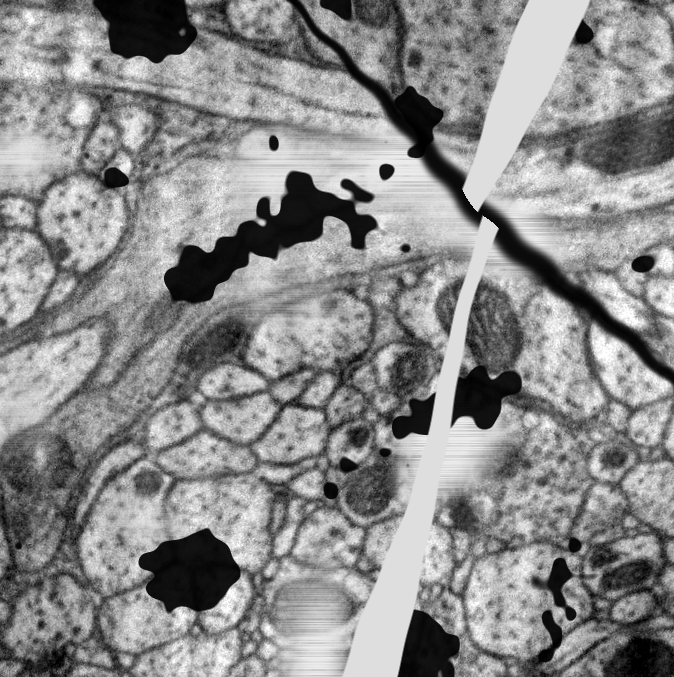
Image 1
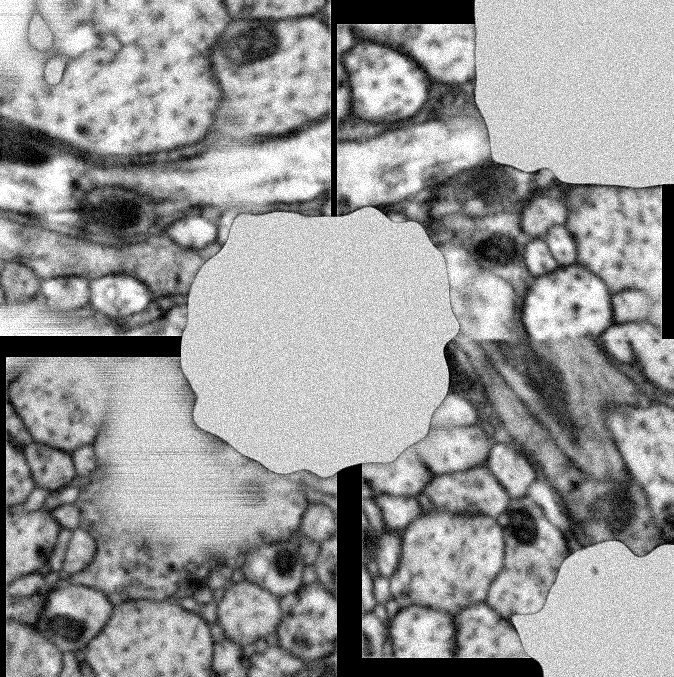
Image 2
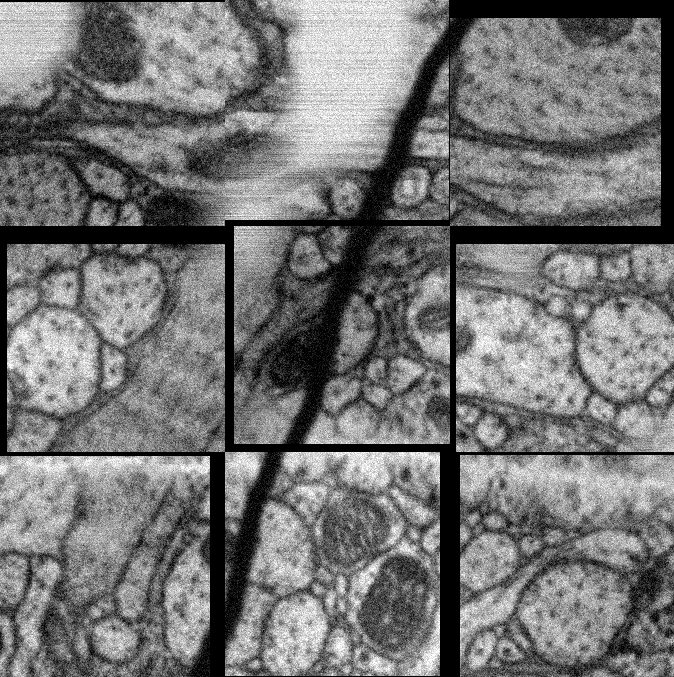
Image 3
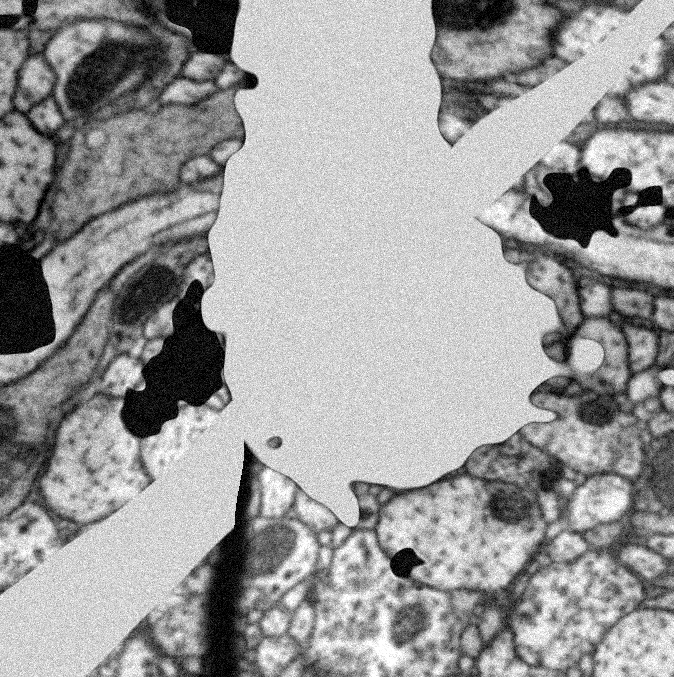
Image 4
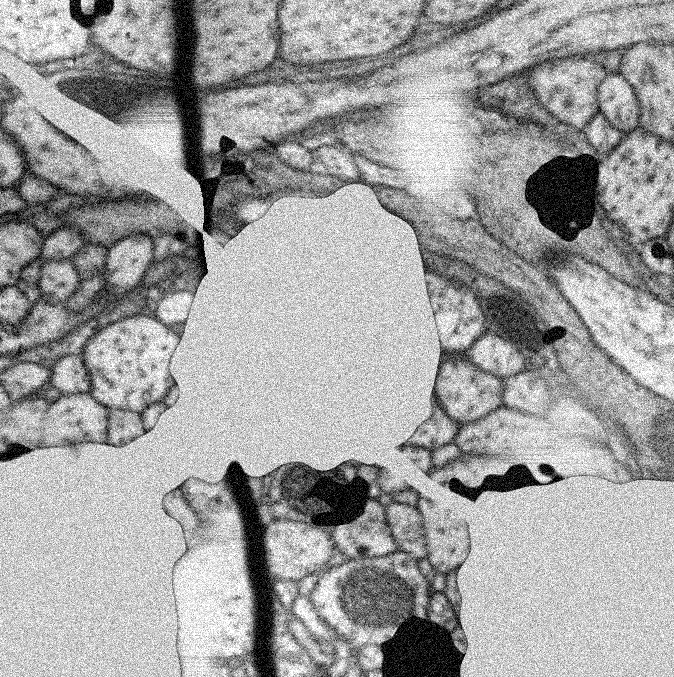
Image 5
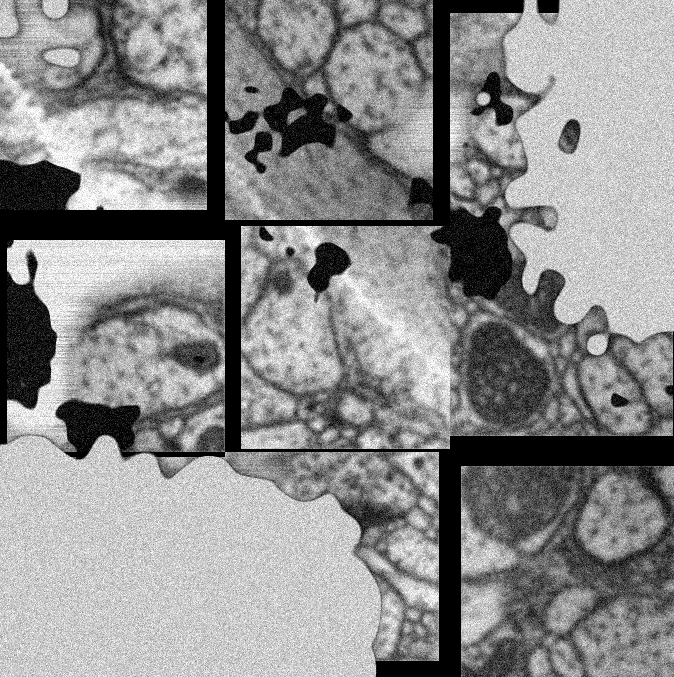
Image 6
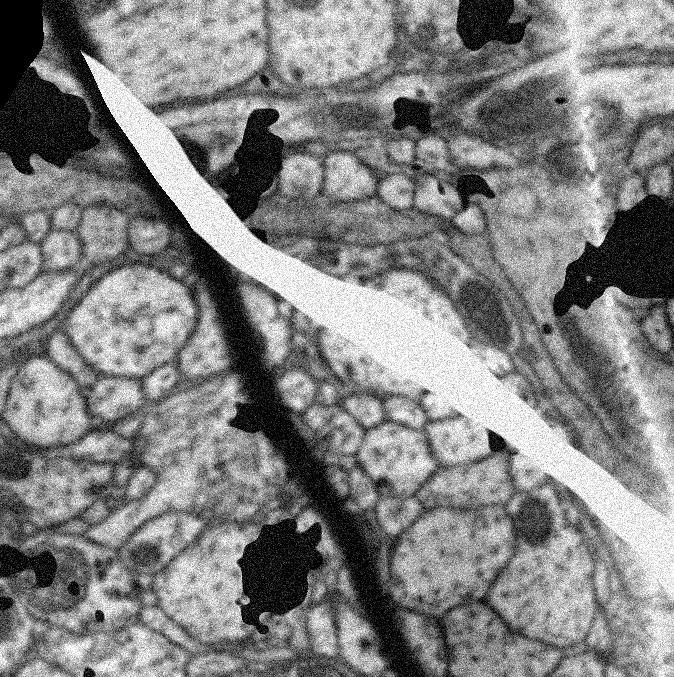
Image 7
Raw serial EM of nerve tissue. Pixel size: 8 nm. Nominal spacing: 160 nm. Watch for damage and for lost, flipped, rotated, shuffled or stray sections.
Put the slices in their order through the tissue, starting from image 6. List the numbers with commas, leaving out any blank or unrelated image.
6, 3, 7, 2, 1, 5, 4

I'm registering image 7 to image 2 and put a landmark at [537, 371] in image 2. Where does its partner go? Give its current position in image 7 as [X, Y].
[578, 329]

